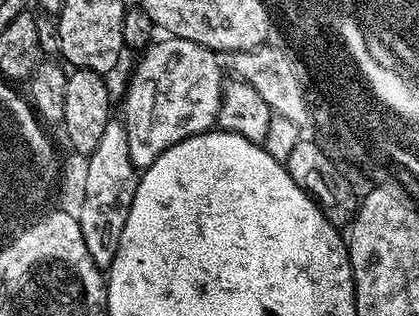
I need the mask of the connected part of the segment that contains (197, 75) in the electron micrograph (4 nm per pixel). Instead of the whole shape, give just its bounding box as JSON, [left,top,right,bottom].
[123,36,227,170]

